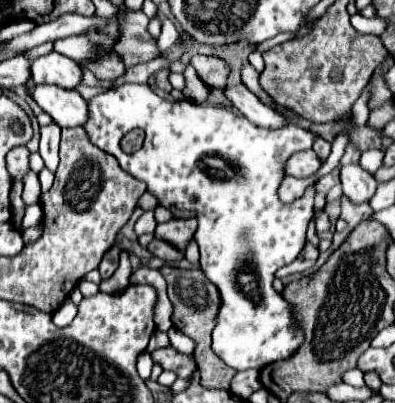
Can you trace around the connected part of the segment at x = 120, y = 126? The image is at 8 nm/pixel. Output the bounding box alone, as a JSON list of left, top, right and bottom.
[84,83,316,371]

